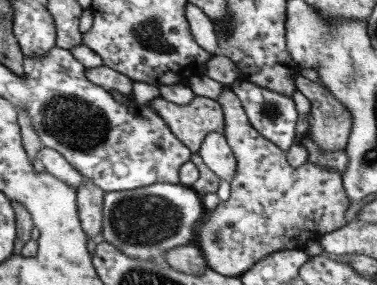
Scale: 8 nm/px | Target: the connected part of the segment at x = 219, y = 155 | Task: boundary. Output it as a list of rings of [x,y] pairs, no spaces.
[[[209,132],[200,143],[197,153],[212,173],[217,172],[219,179],[228,182],[233,179],[234,171],[236,171],[236,159],[223,134]]]

